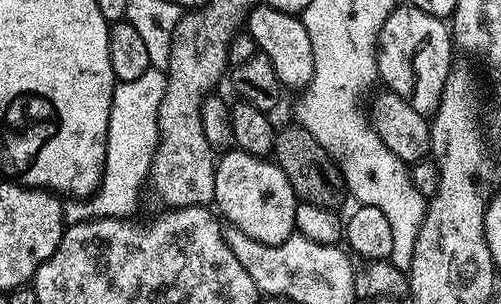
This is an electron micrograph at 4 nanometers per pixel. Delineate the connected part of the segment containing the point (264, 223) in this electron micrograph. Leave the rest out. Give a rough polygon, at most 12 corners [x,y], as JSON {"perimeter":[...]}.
{"perimeter":[[217,158],[213,202],[251,240],[283,244],[298,201],[276,161]]}

